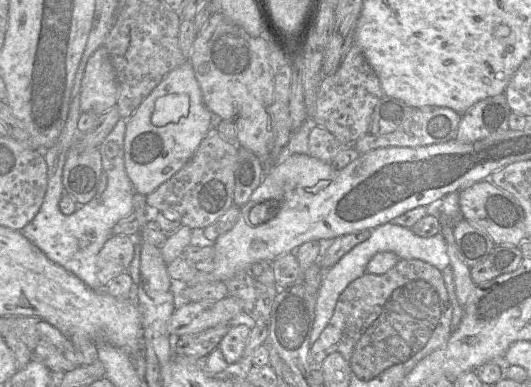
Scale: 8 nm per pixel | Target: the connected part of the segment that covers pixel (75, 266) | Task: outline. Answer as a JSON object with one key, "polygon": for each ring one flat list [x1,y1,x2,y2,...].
{"polygon":[[80,62,71,93,69,113,64,127,55,143,43,151,47,164,47,188,42,205,35,217,20,231,29,241,38,247,52,262,80,278,89,288,103,291,96,270,97,255,105,242,113,235,114,225,134,211,134,187,128,178,124,166,124,135,128,119,121,118,99,146,102,168,107,175,106,189,100,196,95,196,87,204,79,205,70,215,64,215,59,208,59,201,64,194,62,185,63,167,71,146,79,134,78,120,80,109,81,82,86,62]]}

